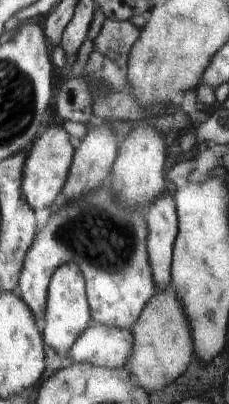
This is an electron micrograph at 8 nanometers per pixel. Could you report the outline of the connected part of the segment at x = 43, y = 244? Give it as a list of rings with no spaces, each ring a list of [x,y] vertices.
[[[106,187],[96,189],[94,194],[85,193],[78,200],[67,201],[57,207],[49,216],[46,226],[35,236],[32,246],[25,256],[20,273],[17,293],[28,305],[38,326],[42,326],[47,305],[47,290],[54,271],[68,261],[74,261],[85,278],[85,291],[91,312],[92,324],[116,327],[130,331],[131,326],[138,320],[146,303],[155,295],[156,288],[151,275],[151,268],[146,248],[147,226],[145,218],[138,210],[122,210],[116,200],[112,198]]]

